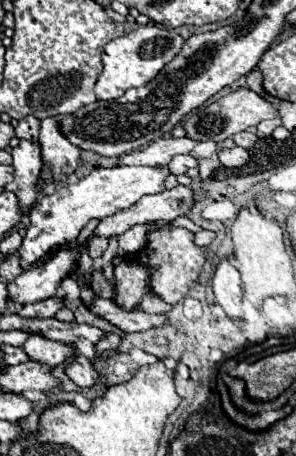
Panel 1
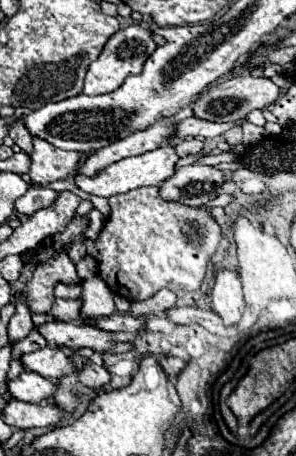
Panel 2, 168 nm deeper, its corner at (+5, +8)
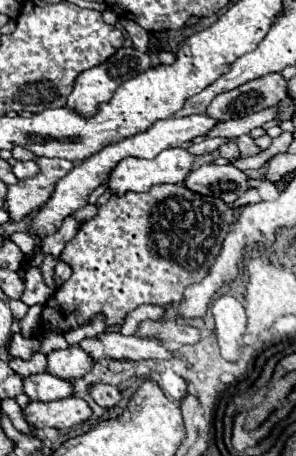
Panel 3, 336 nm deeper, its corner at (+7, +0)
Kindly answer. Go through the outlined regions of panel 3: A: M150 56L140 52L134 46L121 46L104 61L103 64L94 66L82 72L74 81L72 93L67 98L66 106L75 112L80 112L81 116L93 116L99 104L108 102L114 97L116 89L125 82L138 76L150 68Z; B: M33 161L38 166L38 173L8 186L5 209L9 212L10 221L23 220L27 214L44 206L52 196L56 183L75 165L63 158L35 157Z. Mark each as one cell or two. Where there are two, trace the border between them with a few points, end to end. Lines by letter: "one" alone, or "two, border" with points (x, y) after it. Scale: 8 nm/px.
A: one
B: one

